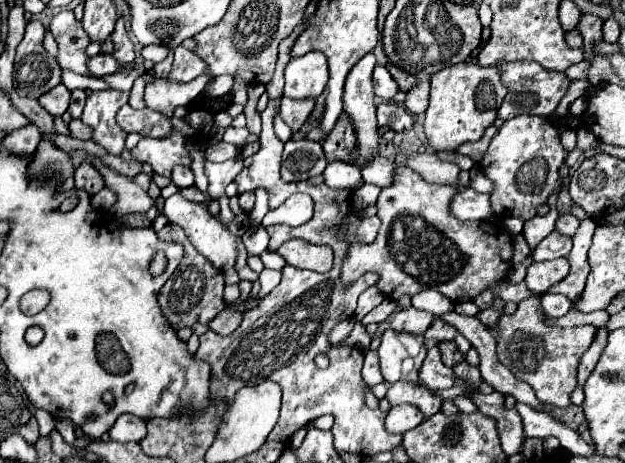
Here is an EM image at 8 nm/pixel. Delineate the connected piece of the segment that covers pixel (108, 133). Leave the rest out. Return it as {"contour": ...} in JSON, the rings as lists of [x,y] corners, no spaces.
{"contour":[[[115,89],[93,91],[87,97],[87,105],[81,115],[81,121],[93,129],[91,139],[111,155],[121,155],[125,147],[127,133],[117,125],[115,115],[127,103],[127,99],[129,99],[127,91]]]}

